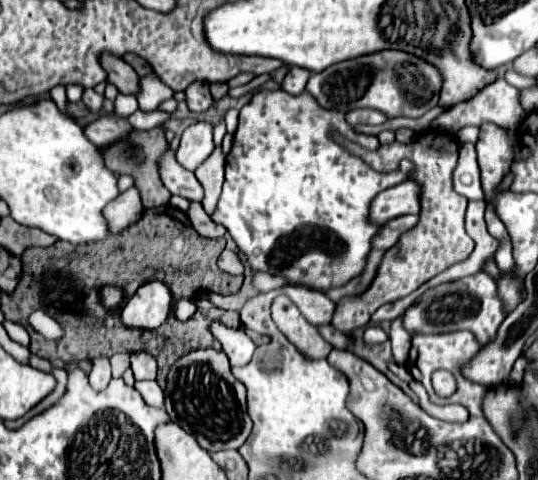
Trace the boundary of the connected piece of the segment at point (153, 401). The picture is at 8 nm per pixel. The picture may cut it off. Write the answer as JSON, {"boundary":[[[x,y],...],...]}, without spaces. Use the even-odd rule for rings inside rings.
{"boundary":[[[152,380],[152,382],[136,382],[134,388],[142,394],[146,404],[150,404],[154,408],[164,408],[164,392],[162,392],[162,388],[158,386],[156,380]]]}

